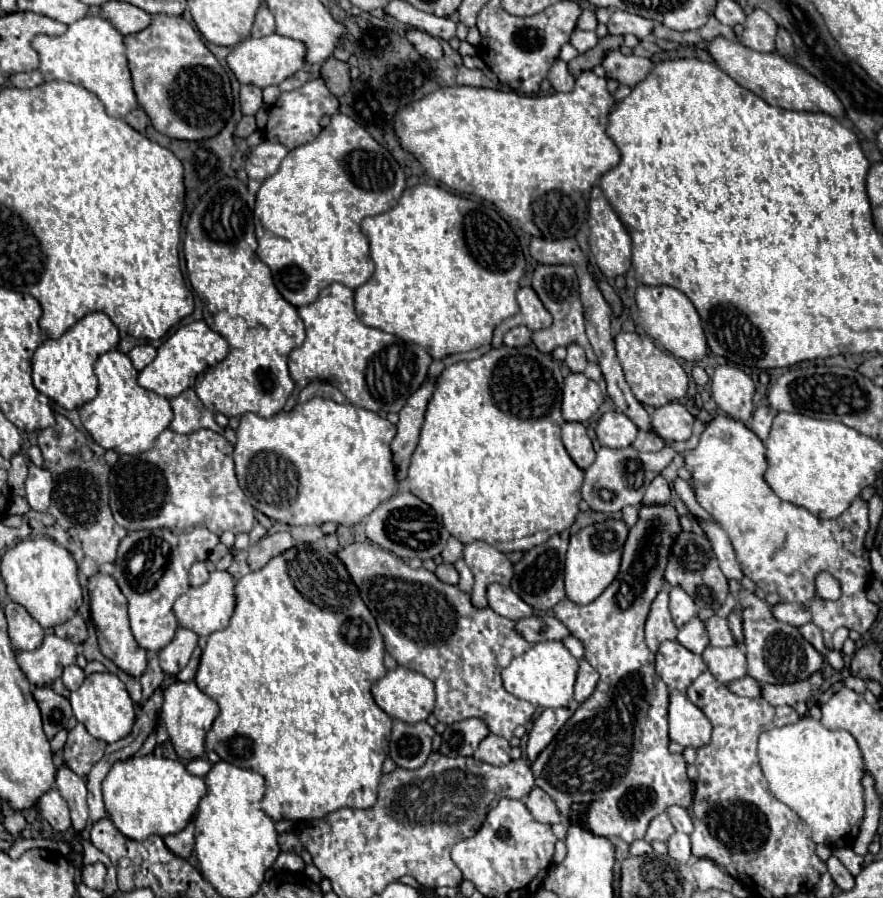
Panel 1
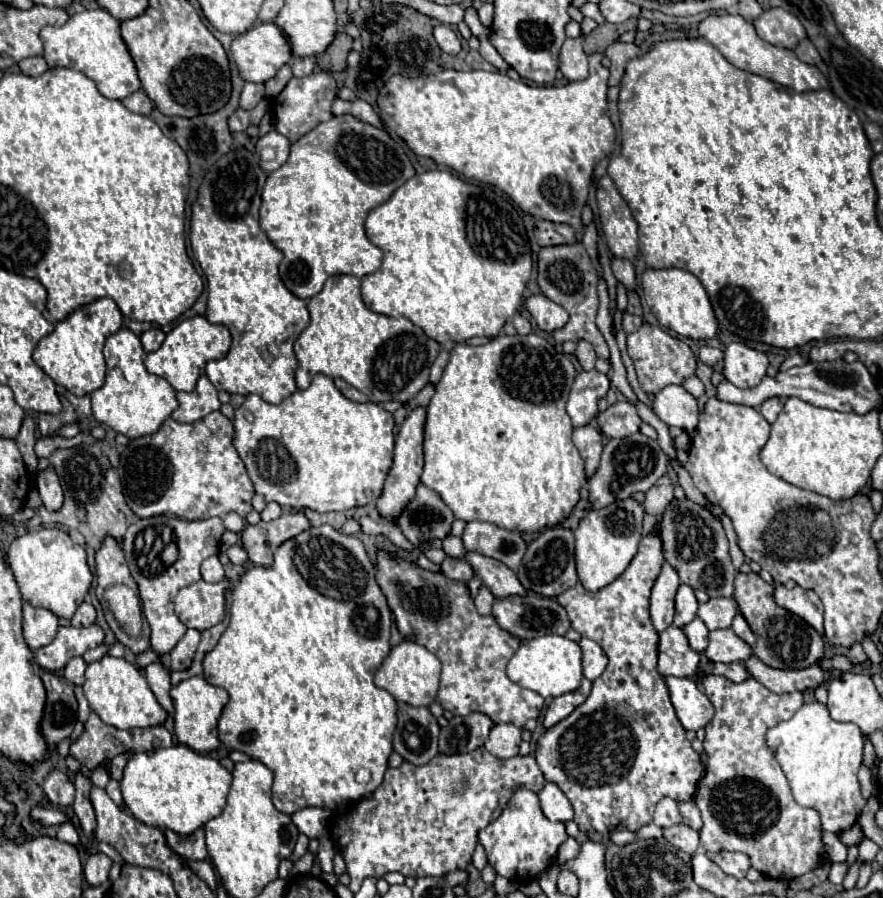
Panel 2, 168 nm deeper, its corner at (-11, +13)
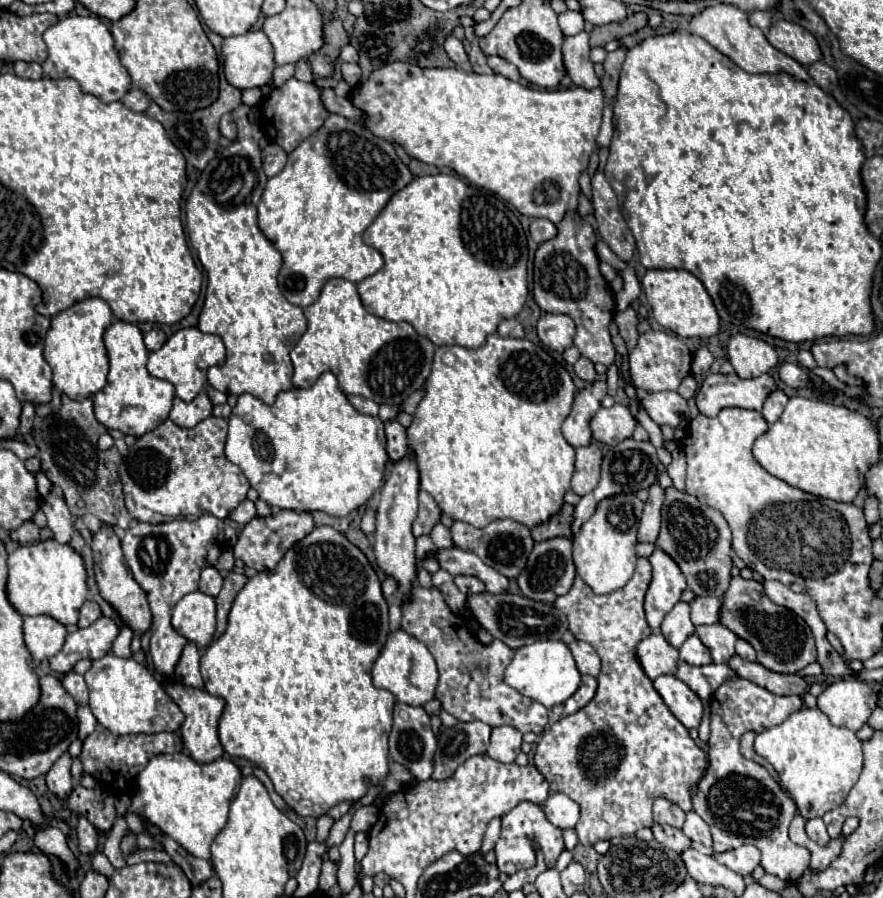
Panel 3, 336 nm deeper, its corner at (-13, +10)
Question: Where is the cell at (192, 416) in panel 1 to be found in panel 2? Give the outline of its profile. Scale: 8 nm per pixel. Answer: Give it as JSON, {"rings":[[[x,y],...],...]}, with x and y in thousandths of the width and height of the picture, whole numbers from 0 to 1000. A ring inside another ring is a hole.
{"rings":[[[228,419],[219,437],[200,437],[203,454],[194,461],[200,470],[223,470],[230,463],[248,457],[250,448],[246,443],[243,430],[234,423],[234,419]]]}

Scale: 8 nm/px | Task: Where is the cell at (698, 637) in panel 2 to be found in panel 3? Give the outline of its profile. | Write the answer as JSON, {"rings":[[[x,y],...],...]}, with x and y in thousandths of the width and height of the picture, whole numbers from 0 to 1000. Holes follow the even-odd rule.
{"rings":[[[789,705],[780,707],[778,714],[769,720],[769,732],[771,732],[771,736],[776,736],[780,741],[801,741],[801,738],[805,738],[805,727],[796,718],[796,714],[789,709]]]}

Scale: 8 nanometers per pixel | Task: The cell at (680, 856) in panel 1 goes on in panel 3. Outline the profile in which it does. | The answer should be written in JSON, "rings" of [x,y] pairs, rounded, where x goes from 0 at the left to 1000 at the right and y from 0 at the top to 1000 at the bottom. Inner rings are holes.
{"rings":[[[740,919],[737,923],[740,923],[742,934],[755,945],[773,950],[776,945],[783,943],[783,934],[771,923],[764,923],[764,921],[758,921],[758,919]]]}

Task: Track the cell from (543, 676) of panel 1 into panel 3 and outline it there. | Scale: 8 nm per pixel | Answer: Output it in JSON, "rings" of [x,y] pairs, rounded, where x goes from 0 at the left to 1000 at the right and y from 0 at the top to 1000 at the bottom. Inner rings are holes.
{"rings":[[[608,714],[583,725],[581,736],[572,745],[572,761],[622,790],[626,785],[640,783],[656,767],[658,749],[644,720],[638,714]]]}

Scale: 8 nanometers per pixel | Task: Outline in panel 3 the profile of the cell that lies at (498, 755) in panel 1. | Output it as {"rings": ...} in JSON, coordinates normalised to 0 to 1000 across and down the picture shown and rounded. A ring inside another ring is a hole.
{"rings":[[[576,807],[561,810],[556,814],[556,830],[552,834],[552,841],[567,850],[581,850],[590,839],[590,827],[592,818],[583,810]]]}

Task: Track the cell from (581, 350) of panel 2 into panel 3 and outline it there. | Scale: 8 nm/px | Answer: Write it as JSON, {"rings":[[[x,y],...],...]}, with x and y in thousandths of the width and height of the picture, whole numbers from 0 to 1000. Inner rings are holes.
{"rings":[[[656,398],[656,402],[649,406],[649,411],[651,411],[653,420],[658,420],[658,422],[665,424],[665,427],[672,427],[674,420],[676,420],[674,409],[672,409],[672,404],[669,404],[665,398]]]}

